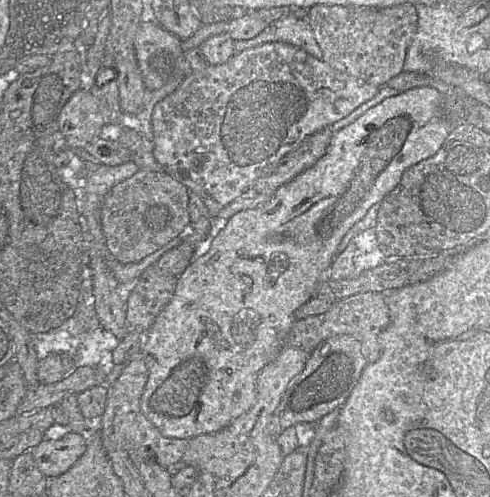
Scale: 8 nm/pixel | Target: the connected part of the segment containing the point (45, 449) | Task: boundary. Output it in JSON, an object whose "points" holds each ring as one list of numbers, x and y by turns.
{"points":[[70,432,61,439,43,439,31,450,39,470,47,478,69,470,87,449,87,436]]}

